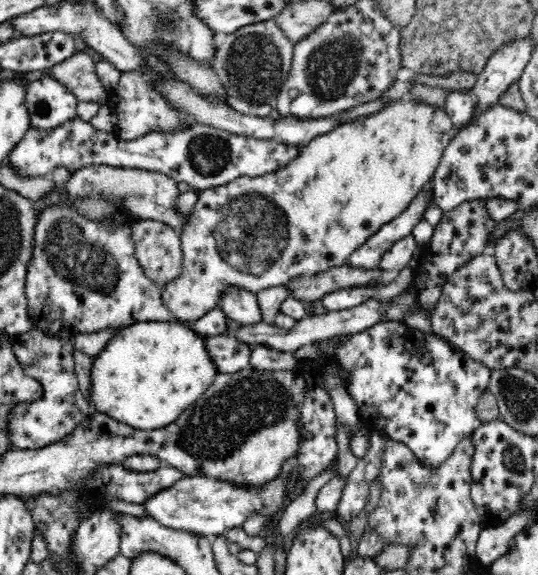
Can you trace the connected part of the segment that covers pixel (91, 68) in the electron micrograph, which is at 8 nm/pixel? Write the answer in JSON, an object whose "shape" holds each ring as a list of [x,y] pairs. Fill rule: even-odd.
{"shape":[[[84,51],[75,53],[70,59],[46,69],[44,73],[68,85],[79,101],[93,102],[99,107],[107,104],[109,92],[100,83],[94,60]]]}

